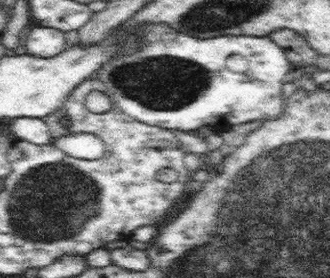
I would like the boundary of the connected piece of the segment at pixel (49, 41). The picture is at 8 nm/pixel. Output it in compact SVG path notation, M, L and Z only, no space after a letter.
M34 26L23 43L26 55L36 59L50 59L66 50L64 33L54 28Z

